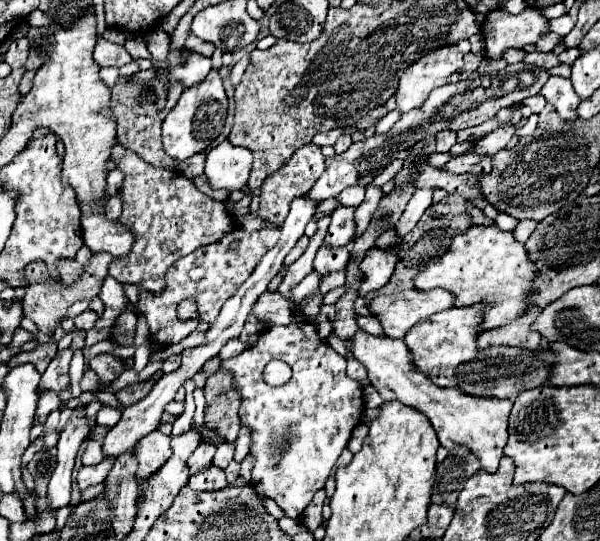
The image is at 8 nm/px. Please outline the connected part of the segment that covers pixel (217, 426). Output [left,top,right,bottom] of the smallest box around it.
[205,370,239,444]

